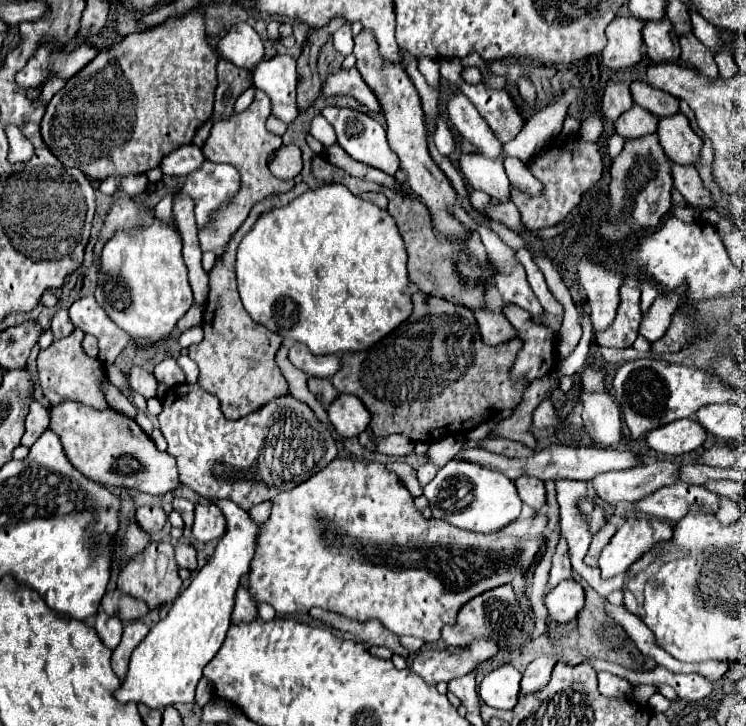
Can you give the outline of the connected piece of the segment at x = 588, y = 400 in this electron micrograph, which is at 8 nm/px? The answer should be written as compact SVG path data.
M583 393L583 423L593 445L617 447L621 441L621 413L615 399L605 393Z

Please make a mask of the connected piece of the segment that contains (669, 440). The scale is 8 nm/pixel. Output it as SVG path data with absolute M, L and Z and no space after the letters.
M677 419L647 435L647 445L663 455L681 455L705 443L707 433L695 419Z

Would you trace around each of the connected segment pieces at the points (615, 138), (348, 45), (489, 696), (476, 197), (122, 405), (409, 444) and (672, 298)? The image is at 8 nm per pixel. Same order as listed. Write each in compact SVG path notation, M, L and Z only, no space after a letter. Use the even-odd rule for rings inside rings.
M614 133L607 141L608 153L611 158L615 158L623 150L625 139L617 133Z
M345 23L341 29L337 29L333 33L333 45L341 55L349 55L353 49L353 35L351 35L351 27L349 23Z
M505 663L487 673L479 685L479 697L495 709L511 709L517 703L521 673Z
M473 191L471 195L473 195L471 205L473 205L475 209L479 209L479 211L485 211L485 209L487 209L487 205L497 203L497 199L493 199L491 195L487 195L487 193L483 193L483 191Z
M105 379L105 383L103 383L103 391L105 391L107 403L109 403L113 409L117 409L119 413L123 413L123 415L135 419L137 409L133 407L133 403L129 403L129 399L125 397L125 393L121 393L119 389L115 389L107 379Z
M389 435L387 439L381 437L381 439L377 439L375 447L377 447L377 451L391 455L391 457L405 457L405 455L413 453L413 441L403 435Z
M675 291L675 295L659 295L651 305L649 315L641 321L639 333L645 335L651 343L657 341L659 337L663 337L671 323L671 315L675 313L675 309L679 305L679 299L681 299L679 291Z

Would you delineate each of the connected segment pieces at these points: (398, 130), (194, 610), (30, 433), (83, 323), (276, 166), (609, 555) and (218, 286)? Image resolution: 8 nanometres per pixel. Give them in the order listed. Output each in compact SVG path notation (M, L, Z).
M363 29L357 37L355 37L355 49L353 55L357 57L357 69L361 73L361 77L369 83L369 87L375 91L381 107L383 107L383 115L387 119L387 141L389 147L395 151L395 155L401 161L401 169L407 173L407 181L409 187L413 191L415 197L419 197L421 201L425 201L425 205L431 211L433 217L433 227L435 233L449 239L449 241L465 241L469 231L465 229L465 225L449 211L451 207L457 205L457 191L453 189L453 185L449 183L449 179L445 177L445 173L433 163L429 149L427 149L427 129L425 129L425 115L421 109L421 99L419 93L413 85L413 81L409 79L409 75L405 73L403 67L399 65L389 65L383 63L379 51L377 51L377 43L375 37L371 35L371 31Z
M215 501L225 515L227 529L219 539L213 555L195 573L191 585L175 599L169 615L161 619L149 635L135 647L127 677L115 697L121 703L143 703L151 709L163 709L175 703L195 705L195 687L203 675L203 667L219 651L231 625L235 593L241 577L249 573L249 565L257 553L261 525L237 503Z
M33 399L33 403L29 405L29 413L27 413L27 421L25 421L25 435L23 435L21 443L31 447L47 427L49 427L49 411L37 399Z
M93 297L77 299L69 307L69 317L83 333L95 335L99 339L99 359L103 359L105 367L109 367L123 347L133 339L107 317L103 307Z
M283 145L269 163L271 173L277 179L295 179L301 173L301 151L295 145Z
M629 517L605 545L599 557L601 577L609 579L627 571L657 543L669 541L673 527L657 517Z
M299 183L291 191L279 195L279 197L267 197L267 199L259 201L251 209L245 223L235 231L235 235L231 237L231 241L225 247L225 253L217 259L217 263L213 265L213 269L209 273L211 291L209 291L209 299L205 303L203 323L201 323L203 331L205 331L205 339L199 345L189 347L189 357L199 365L199 385L205 391L209 391L211 395L219 397L221 411L227 419L245 417L247 413L257 411L265 403L269 403L277 397L289 395L289 383L285 381L279 367L275 365L275 351L279 349L283 339L279 333L269 331L267 327L255 323L243 309L239 293L237 293L237 279L235 279L235 251L237 251L243 235L247 235L251 231L251 227L263 213L275 209L277 203L281 203L281 205L291 203L295 197L303 195L307 189L309 189L307 183Z

